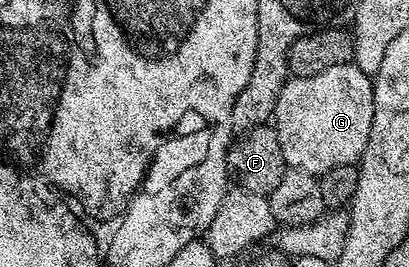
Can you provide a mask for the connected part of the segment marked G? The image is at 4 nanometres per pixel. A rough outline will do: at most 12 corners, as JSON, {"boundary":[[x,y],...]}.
{"boundary":[[356,63],[286,79],[273,110],[286,168],[319,177],[369,140]]}

